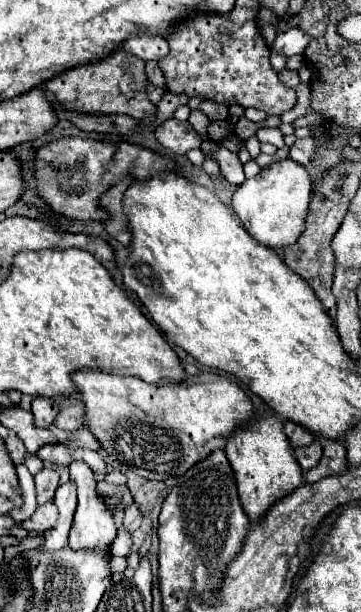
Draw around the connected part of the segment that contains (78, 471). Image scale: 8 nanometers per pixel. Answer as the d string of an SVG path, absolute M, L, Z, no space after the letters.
M76 461L70 465L70 481L76 485L76 491L78 491L78 507L76 507L76 515L74 515L74 525L70 529L68 547L74 551L86 549L86 551L104 553L116 537L116 525L114 525L112 515L104 509L104 503L100 501L100 497L94 489L96 487L96 475L88 469L88 465L84 465L82 461Z

